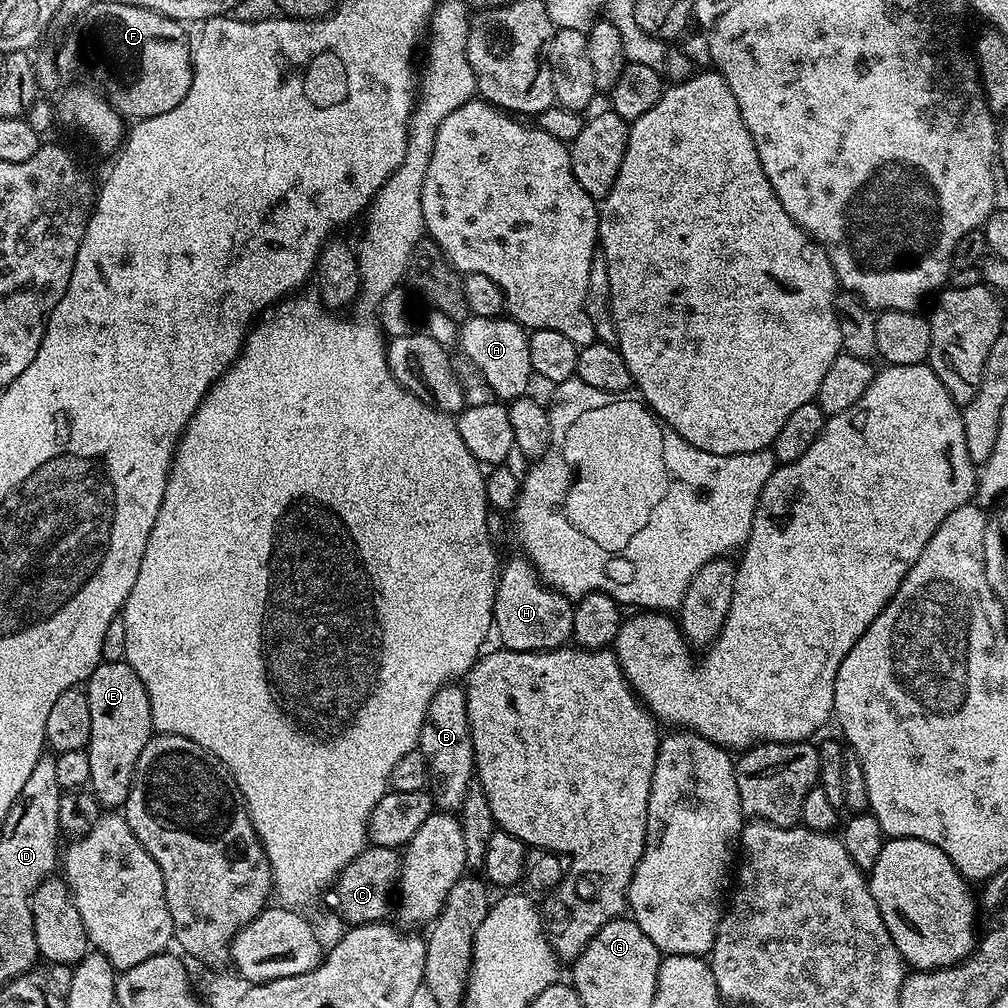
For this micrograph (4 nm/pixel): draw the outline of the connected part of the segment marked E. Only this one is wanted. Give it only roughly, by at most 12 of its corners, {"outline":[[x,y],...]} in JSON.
{"outline":[[127,662],[86,682],[91,791],[128,800],[154,735],[146,686]]}

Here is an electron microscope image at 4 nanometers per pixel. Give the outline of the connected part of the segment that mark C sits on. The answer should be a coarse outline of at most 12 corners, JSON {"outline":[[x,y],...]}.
{"outline":[[372,844],[336,877],[345,925],[374,924],[393,907],[402,856]]}

